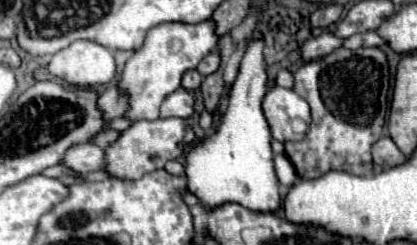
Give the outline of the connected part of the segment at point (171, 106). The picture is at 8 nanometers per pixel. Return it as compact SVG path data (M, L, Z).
M179 87L177 91L173 91L171 95L165 97L163 105L161 105L161 117L181 117L181 119L189 119L193 115L193 97L191 93L187 93L183 87Z

